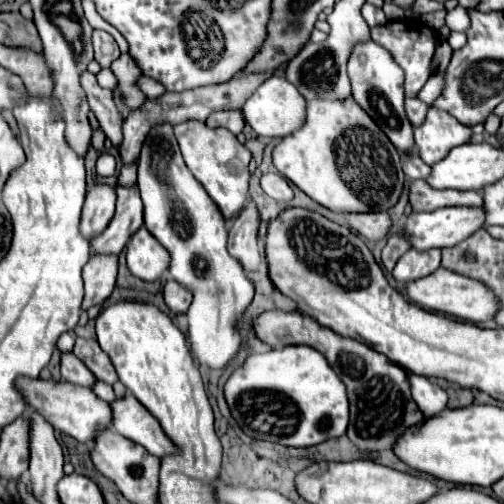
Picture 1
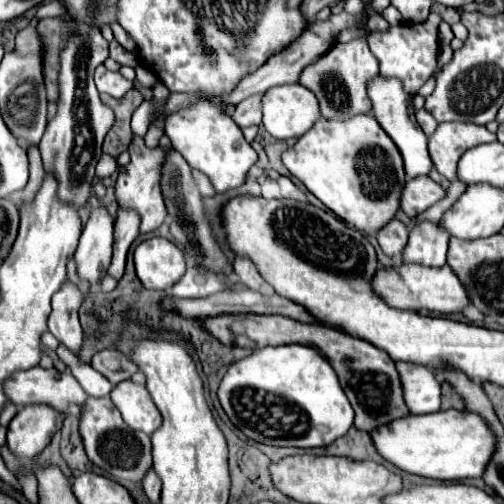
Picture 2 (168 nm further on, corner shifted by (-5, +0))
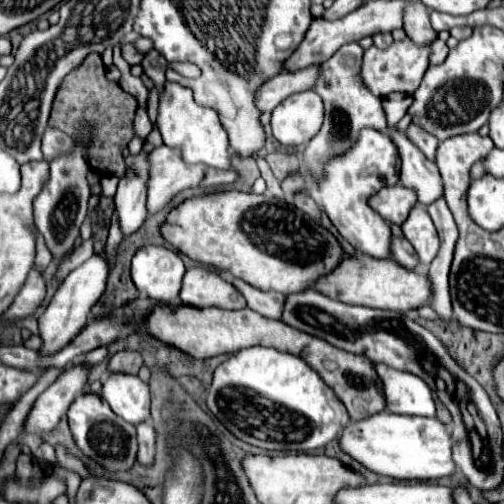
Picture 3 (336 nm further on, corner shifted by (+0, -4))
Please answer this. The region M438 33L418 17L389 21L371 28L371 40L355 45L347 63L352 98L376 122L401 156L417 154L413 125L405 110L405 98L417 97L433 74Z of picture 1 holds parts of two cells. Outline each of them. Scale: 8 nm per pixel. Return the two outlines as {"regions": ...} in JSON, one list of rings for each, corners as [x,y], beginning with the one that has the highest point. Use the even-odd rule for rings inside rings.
{"regions":[[[[418,17],[405,18],[401,21],[389,21],[384,25],[371,28],[371,40],[386,49],[405,75],[405,98],[417,97],[422,87],[433,74],[433,56],[438,40],[438,33],[425,25]]],[[[372,40],[355,45],[347,63],[347,74],[351,82],[351,97],[382,129],[399,154],[417,154],[413,125],[405,110],[405,75],[390,53]]]]}

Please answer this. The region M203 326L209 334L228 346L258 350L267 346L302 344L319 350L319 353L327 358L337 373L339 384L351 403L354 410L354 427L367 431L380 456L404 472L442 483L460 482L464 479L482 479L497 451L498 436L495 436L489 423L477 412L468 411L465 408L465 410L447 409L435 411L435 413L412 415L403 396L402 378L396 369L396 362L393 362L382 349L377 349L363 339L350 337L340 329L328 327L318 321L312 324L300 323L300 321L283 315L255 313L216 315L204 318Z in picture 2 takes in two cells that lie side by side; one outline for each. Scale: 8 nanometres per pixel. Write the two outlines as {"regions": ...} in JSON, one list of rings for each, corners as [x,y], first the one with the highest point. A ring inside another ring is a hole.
{"regions":[[[[255,313],[216,315],[204,318],[203,326],[209,334],[228,346],[258,350],[267,346],[302,344],[319,350],[337,373],[339,384],[351,403],[354,427],[367,431],[367,434],[411,416],[403,396],[402,378],[396,369],[396,362],[382,349],[377,349],[363,339],[350,337],[340,329],[318,321],[312,324],[300,323],[283,315]]],[[[458,409],[404,417],[371,432],[380,456],[409,474],[442,483],[482,479],[498,448],[498,436],[479,413]]]]}

